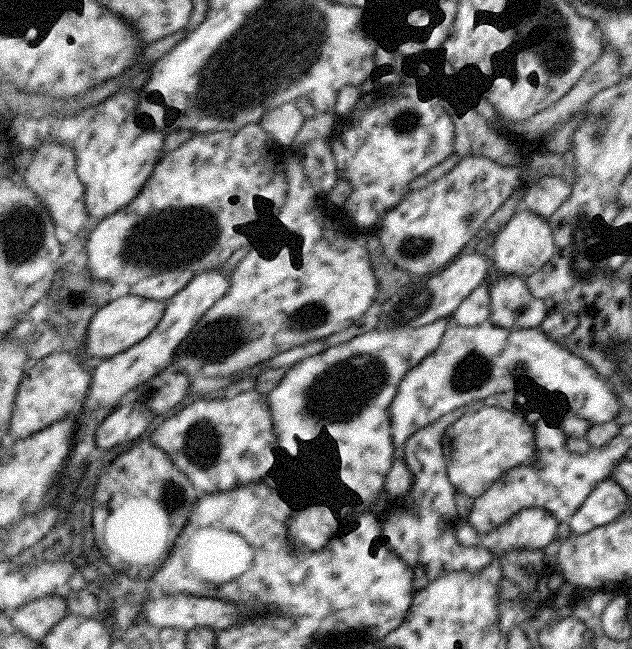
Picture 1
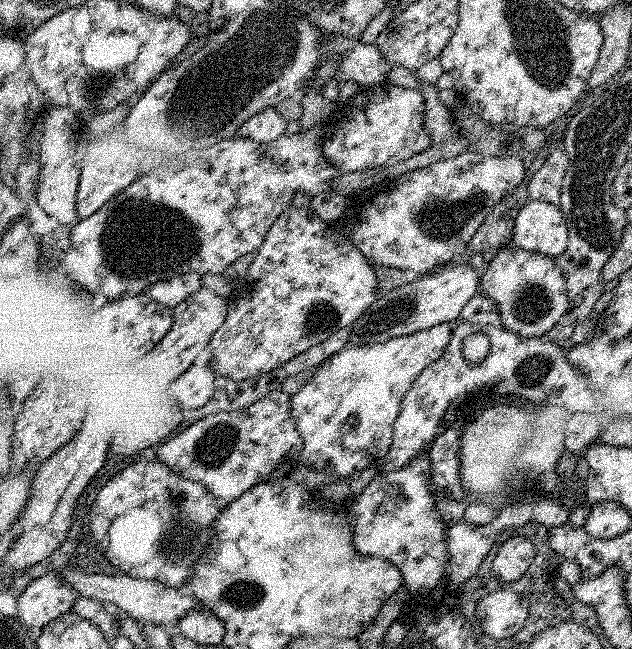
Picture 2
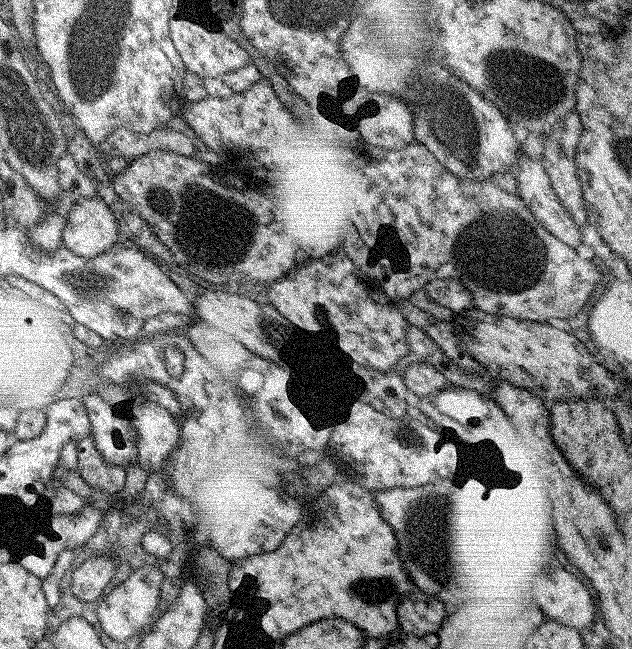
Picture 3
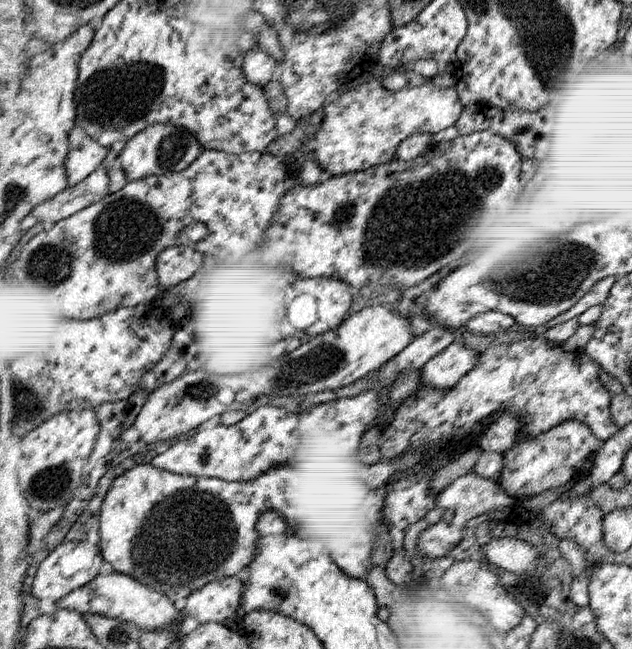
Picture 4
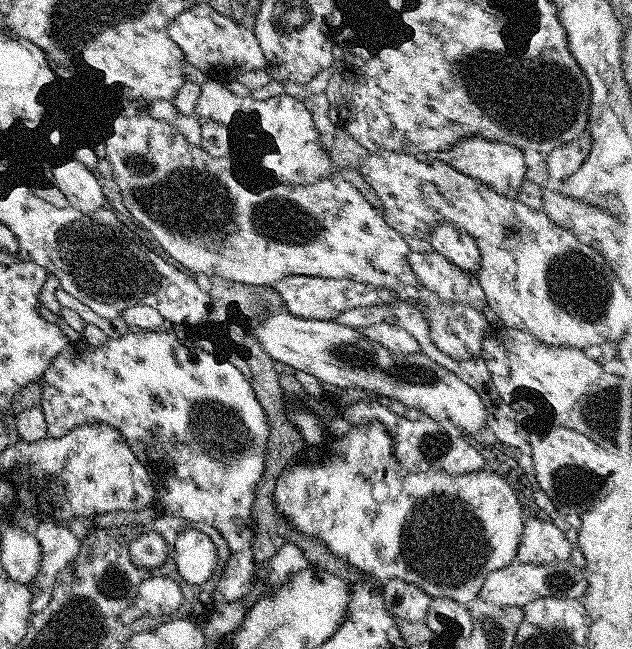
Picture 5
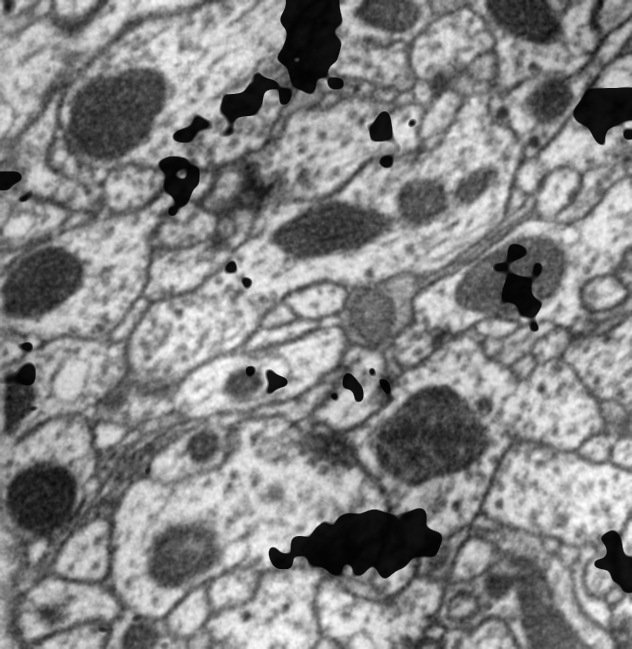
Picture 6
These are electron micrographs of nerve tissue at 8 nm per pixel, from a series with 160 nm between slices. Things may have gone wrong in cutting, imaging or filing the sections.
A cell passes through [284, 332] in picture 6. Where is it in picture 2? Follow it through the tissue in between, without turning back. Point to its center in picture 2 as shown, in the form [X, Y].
[196, 388]

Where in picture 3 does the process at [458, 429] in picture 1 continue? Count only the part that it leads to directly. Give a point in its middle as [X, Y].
[157, 434]

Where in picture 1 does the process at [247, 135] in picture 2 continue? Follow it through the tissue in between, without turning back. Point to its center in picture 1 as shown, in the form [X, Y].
[283, 124]

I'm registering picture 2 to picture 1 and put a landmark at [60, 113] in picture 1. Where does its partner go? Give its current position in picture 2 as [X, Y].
[71, 110]

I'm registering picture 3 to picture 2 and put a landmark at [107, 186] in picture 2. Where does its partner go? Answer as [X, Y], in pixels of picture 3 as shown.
[525, 198]

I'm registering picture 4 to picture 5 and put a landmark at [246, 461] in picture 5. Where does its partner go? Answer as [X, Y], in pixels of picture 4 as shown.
[386, 469]

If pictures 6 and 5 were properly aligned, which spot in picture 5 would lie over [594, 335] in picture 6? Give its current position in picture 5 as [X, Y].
[37, 318]

